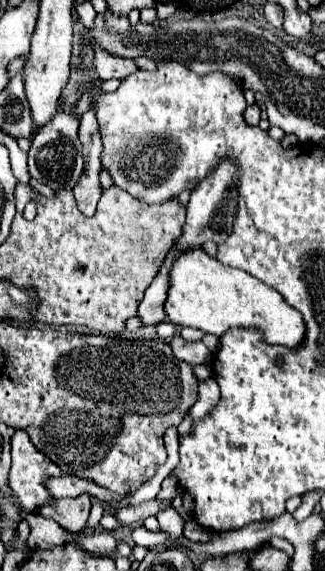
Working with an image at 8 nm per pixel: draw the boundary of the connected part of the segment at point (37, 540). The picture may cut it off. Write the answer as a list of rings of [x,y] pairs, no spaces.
[[[22,511],[22,517],[30,526],[27,545],[31,550],[50,549],[57,545],[64,545],[76,539],[77,533],[65,531],[53,519],[47,519],[40,514]]]

